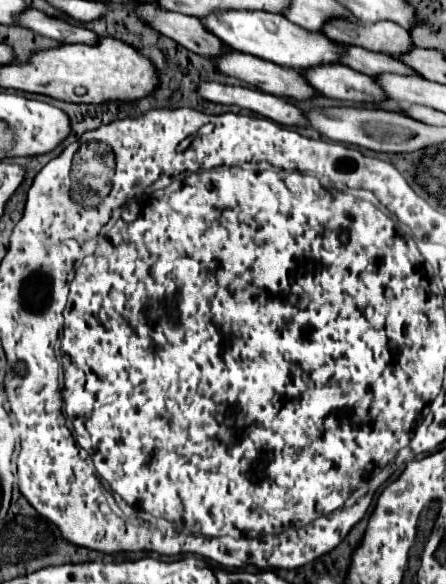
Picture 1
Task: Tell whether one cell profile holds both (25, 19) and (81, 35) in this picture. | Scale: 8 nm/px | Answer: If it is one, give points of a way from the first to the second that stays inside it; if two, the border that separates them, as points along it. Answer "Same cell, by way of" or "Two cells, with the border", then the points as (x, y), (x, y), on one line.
Same cell, by way of (63, 28)

